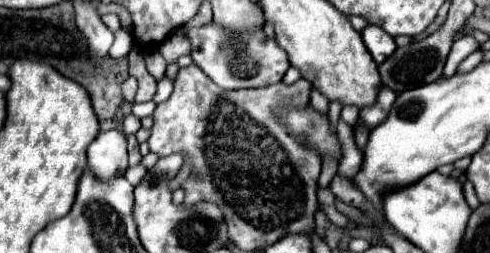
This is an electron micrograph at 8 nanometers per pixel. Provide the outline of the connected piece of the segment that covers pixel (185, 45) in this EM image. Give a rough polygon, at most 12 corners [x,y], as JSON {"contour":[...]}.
{"contour":[[171,35],[159,53],[167,63],[191,53],[185,35]]}

